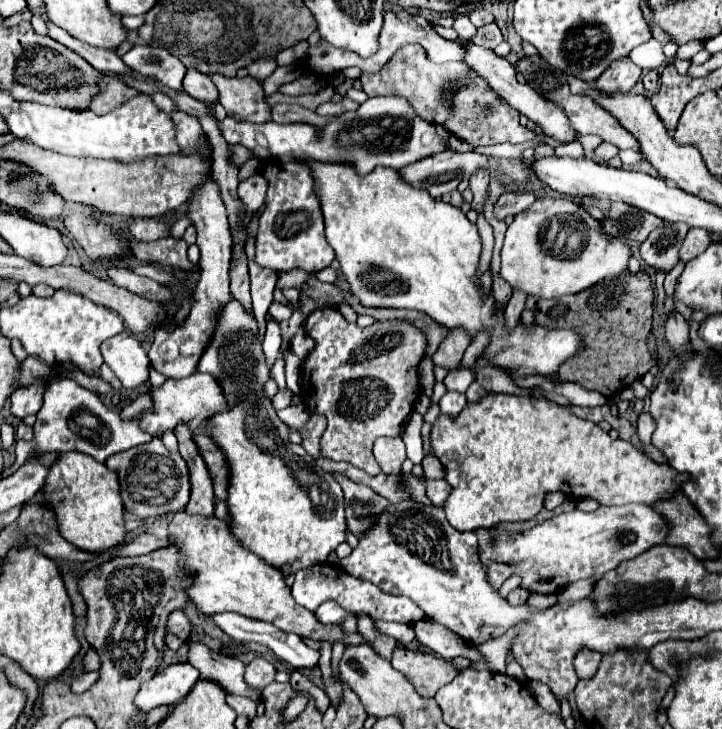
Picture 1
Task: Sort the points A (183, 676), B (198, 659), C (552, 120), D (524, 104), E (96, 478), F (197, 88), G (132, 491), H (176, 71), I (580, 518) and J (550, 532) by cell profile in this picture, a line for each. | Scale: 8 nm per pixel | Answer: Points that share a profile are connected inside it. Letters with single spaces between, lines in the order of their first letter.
A
B
C D
E
F
G
H
I J

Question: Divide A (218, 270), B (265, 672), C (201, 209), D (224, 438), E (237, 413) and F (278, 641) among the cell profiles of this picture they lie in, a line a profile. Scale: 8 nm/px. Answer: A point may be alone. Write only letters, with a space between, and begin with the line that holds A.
A C
B
D E
F

